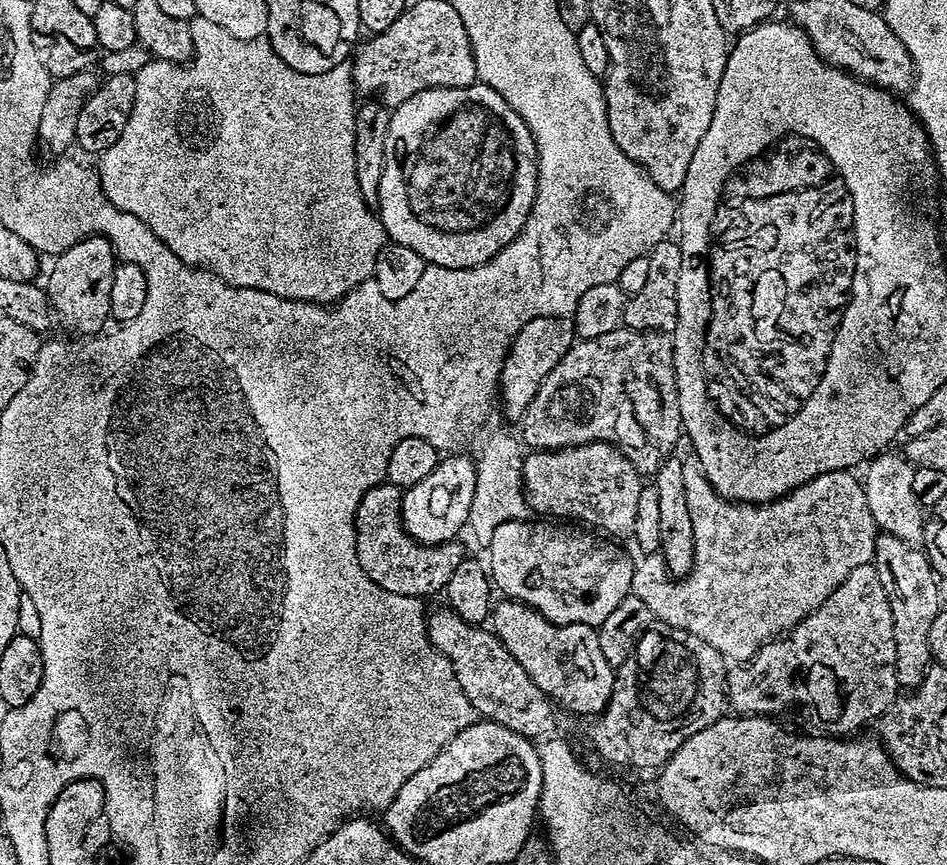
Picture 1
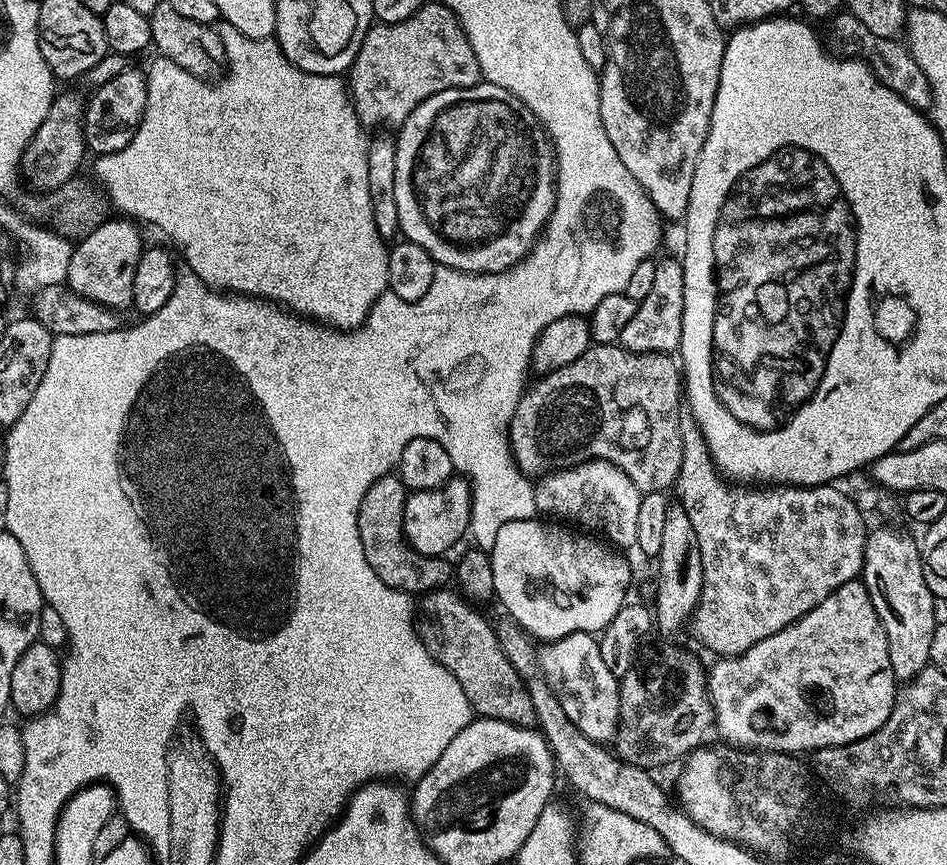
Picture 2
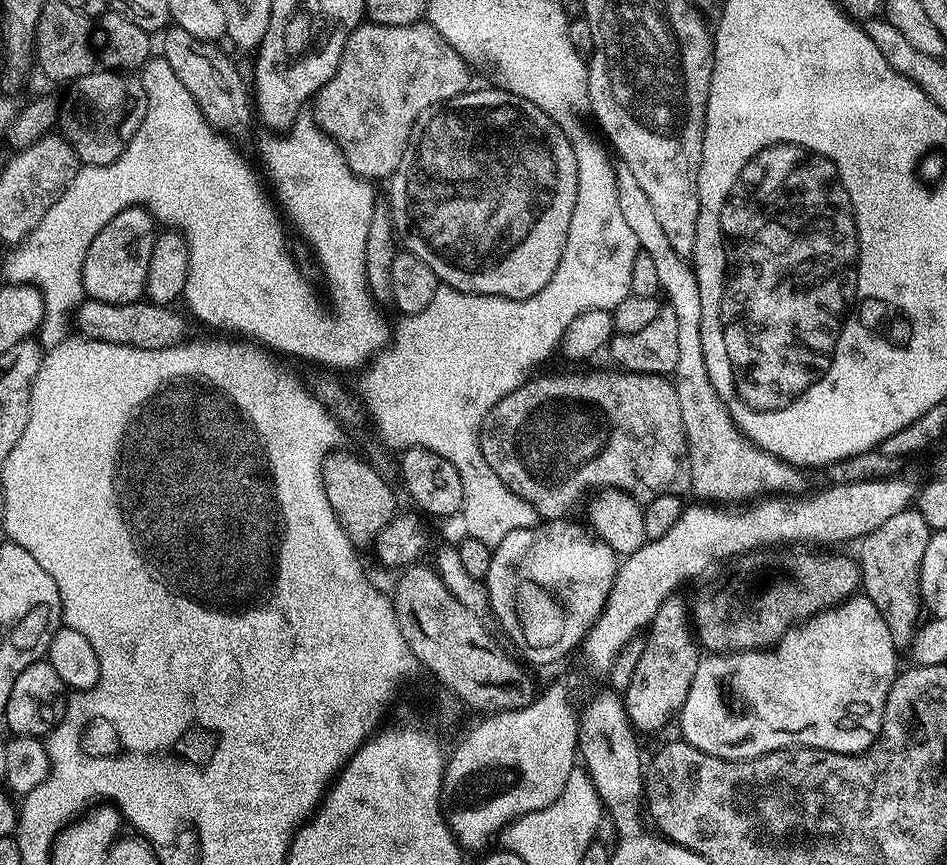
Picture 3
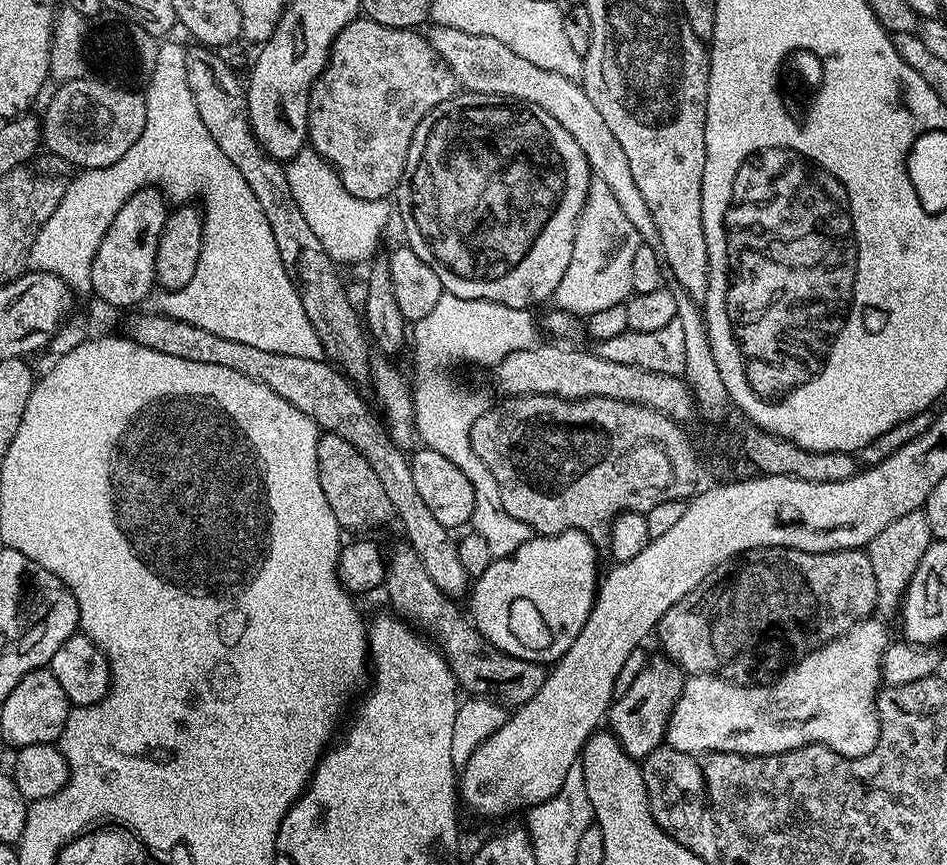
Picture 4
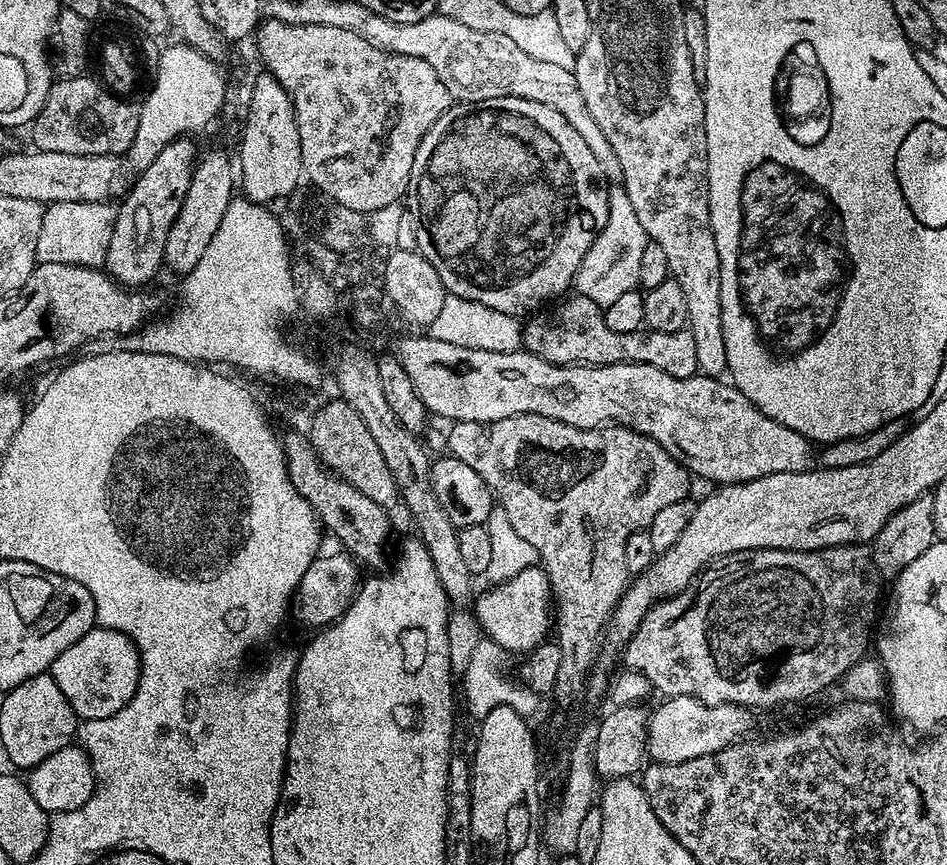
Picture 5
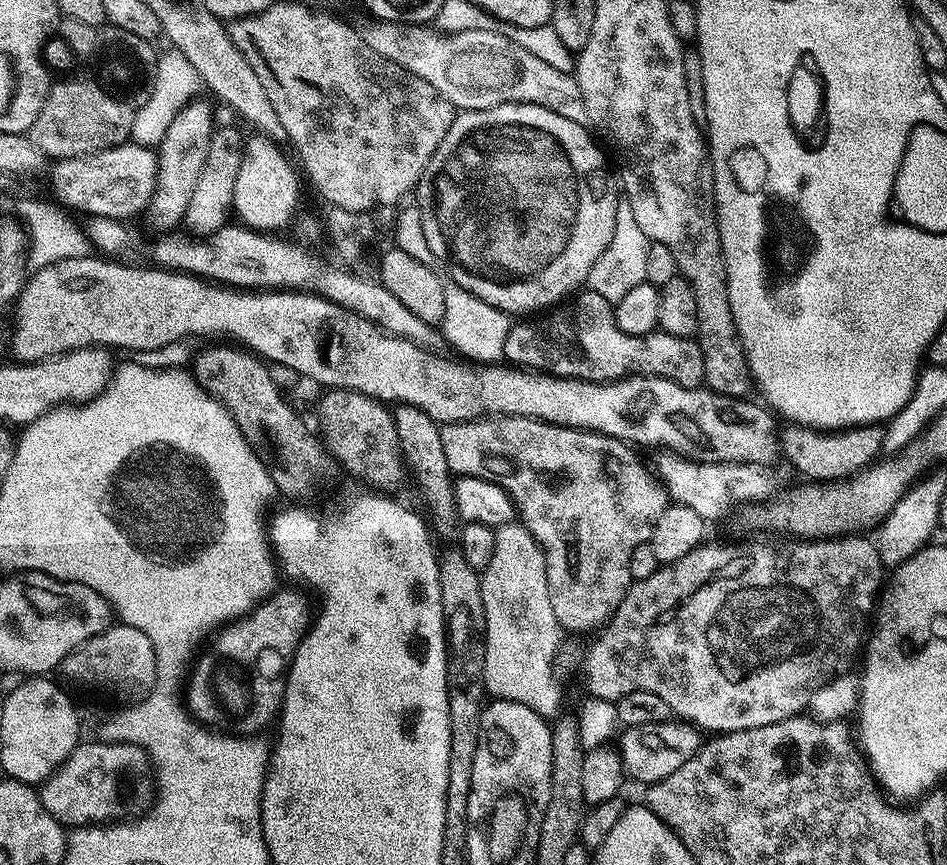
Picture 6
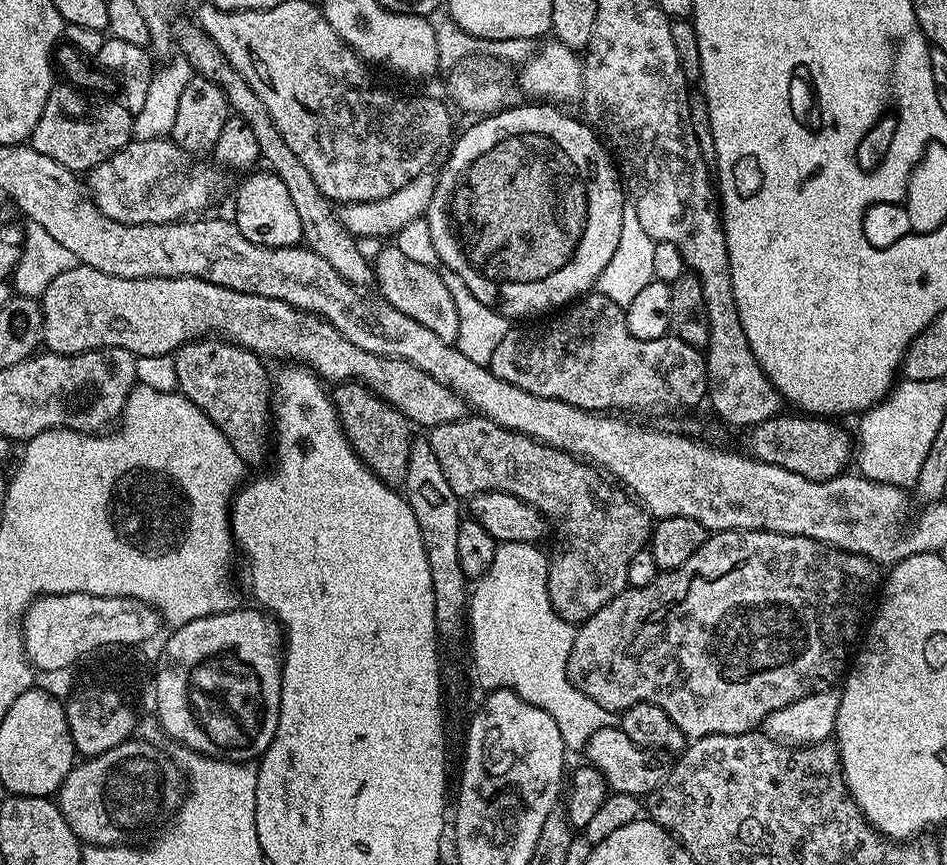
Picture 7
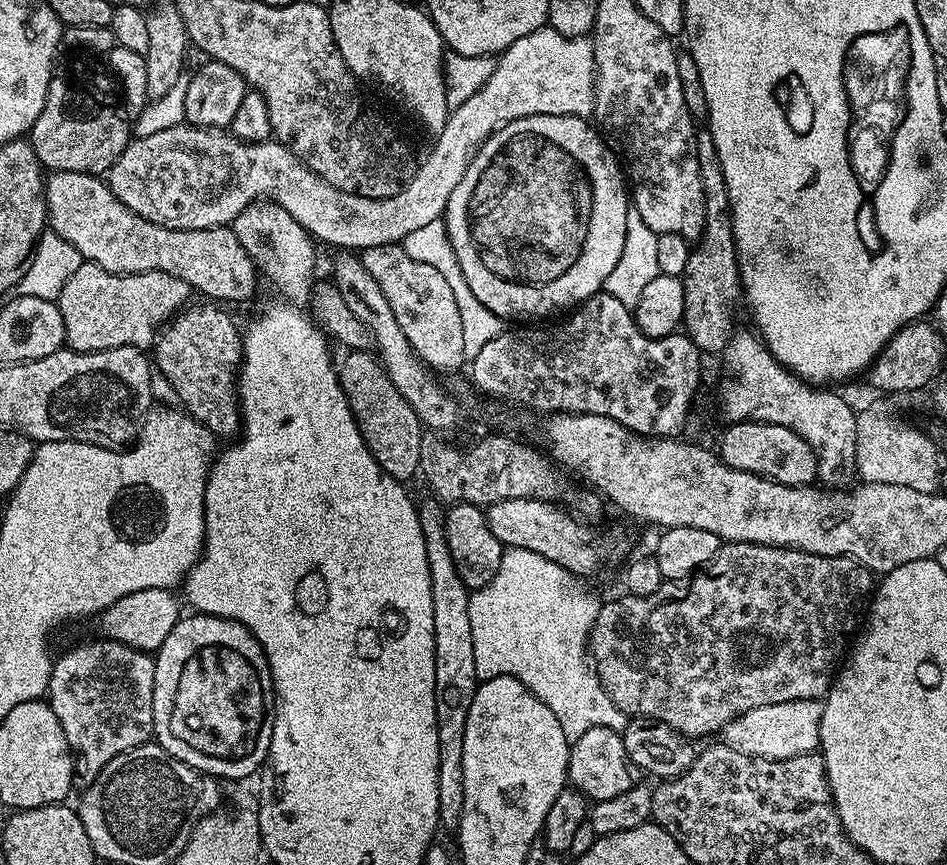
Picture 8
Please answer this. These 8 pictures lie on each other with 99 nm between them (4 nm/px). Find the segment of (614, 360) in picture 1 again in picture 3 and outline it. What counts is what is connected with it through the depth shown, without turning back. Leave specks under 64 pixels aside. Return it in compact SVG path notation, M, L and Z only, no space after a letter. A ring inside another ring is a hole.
M615 370L616 372L564 372L561 376L540 376L529 378L525 384L518 386L502 402L498 402L486 414L484 425L480 427L480 449L482 458L490 462L490 470L502 478L502 482L518 498L530 502L534 510L544 520L558 520L569 515L572 503L579 498L580 492L576 488L592 488L591 490L605 488L619 488L622 492L628 492L635 500L647 502L658 498L662 494L674 494L683 497L692 486L692 471L688 461L688 443L686 442L686 430L682 426L682 409L678 406L678 394L676 385L668 376L655 376L645 372L626 372ZM564 459L568 460L568 484L572 488L564 488Z

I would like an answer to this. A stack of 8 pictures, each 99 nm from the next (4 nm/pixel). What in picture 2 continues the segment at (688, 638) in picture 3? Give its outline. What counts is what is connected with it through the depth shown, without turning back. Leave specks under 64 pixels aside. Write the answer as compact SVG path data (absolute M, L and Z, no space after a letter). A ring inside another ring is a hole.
M678 502L669 503L666 510L666 523L662 526L662 546L660 555L655 557L656 564L656 608L654 604L654 628L664 636L672 636L680 627L687 625L692 619L692 611L700 600L702 582L702 558L698 550L698 534L694 534L694 525L690 522L690 514Z

